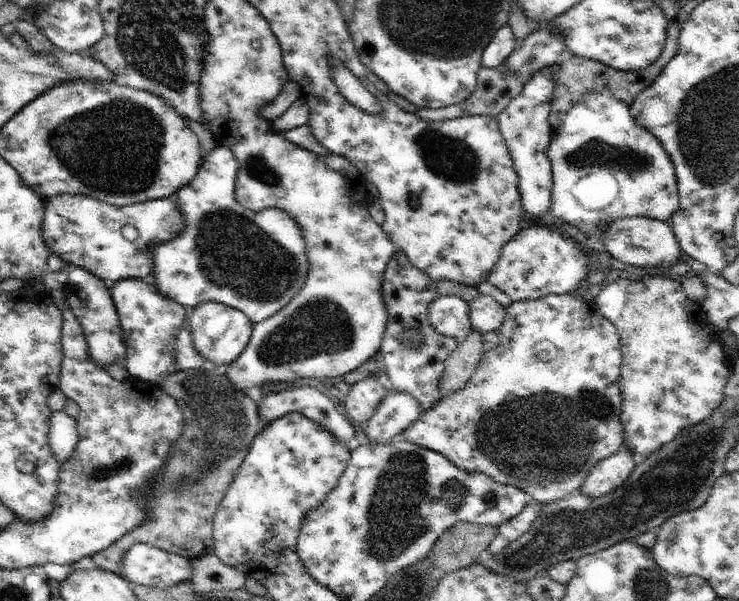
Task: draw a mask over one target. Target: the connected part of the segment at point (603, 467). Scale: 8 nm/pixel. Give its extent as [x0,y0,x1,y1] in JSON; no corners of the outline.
[578,449,635,499]

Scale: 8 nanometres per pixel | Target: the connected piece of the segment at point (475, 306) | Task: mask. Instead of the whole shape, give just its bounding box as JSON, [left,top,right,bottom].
[470,295,506,335]

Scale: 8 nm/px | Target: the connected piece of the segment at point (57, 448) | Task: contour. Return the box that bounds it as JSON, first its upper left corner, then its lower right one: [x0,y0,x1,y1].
[49,410,79,464]

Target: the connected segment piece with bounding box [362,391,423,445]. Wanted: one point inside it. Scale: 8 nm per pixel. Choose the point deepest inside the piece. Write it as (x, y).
(396, 413)

